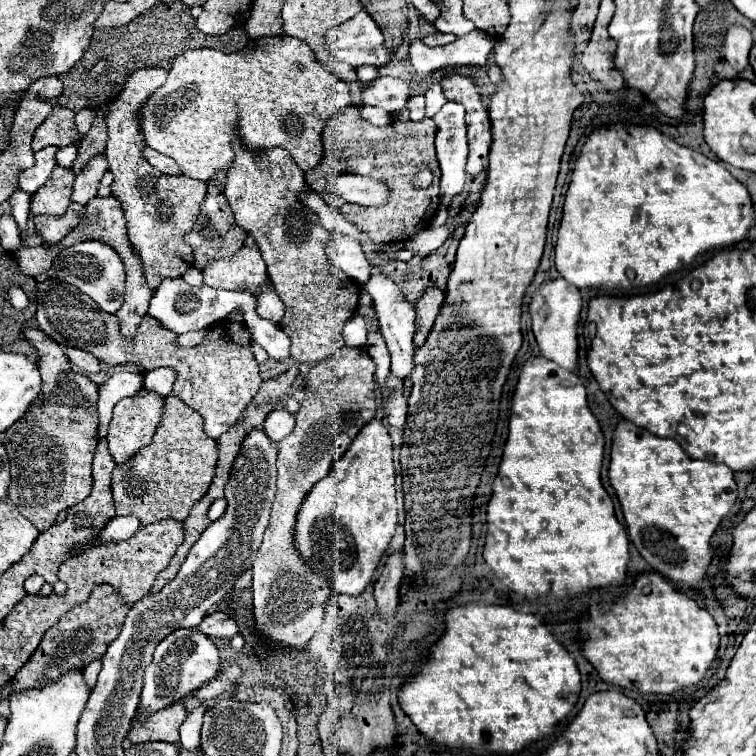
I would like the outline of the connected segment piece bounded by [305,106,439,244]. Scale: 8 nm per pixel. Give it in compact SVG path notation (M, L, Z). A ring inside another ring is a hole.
M347 106L325 124L321 138L323 138L323 160L313 170L305 172L305 180L307 180L307 186L313 192L317 192L323 200L331 196L331 186L325 182L329 176L335 176L335 174L355 172L355 174L385 180L391 186L389 202L379 208L347 204L345 200L329 202L329 206L339 210L345 220L349 220L359 230L363 230L375 244L403 242L403 240L409 240L405 236L413 236L417 232L417 226L419 230L429 226L437 208L435 198L439 194L437 190L439 180L435 178L433 184L425 190L415 190L411 180L413 180L413 174L423 166L431 168L433 174L439 174L439 164L435 158L435 122L431 118L423 118L421 122L391 122L379 128L363 120L355 106Z

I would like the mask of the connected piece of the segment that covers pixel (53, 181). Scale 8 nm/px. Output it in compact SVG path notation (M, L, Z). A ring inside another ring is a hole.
M55 166L51 178L33 194L31 212L47 216L63 216L71 204L75 174L67 168Z

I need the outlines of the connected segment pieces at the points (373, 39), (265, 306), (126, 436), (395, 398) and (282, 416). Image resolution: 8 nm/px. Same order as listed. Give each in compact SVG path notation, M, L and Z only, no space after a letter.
M365 10L327 30L325 44L329 54L353 68L363 64L383 66L393 60L393 54L383 44L383 32Z
M273 286L271 290L263 290L259 292L259 298L257 298L257 314L261 318L269 318L271 322L279 324L281 318L285 316L285 304L281 302L281 298L275 294Z
M145 388L139 390L135 396L123 398L119 404L115 404L113 420L109 424L107 442L109 442L109 452L117 464L127 462L133 454L137 454L143 446L147 446L151 442L153 432L161 420L161 412L163 412L163 398L155 392L145 390Z
M391 394L389 398L385 398L383 408L387 412L387 420L389 424L401 428L405 424L405 416L407 416L407 400L401 394Z
M273 410L263 424L263 430L271 442L283 440L285 436L289 436L289 432L293 432L293 428L295 428L295 418L287 410Z

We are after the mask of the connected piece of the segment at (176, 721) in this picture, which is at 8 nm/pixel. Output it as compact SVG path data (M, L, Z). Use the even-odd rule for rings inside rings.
M175 702L161 712L155 712L149 716L145 722L137 722L137 716L133 718L133 726L127 734L127 740L131 744L139 742L151 742L151 740L161 740L161 742L179 742L179 728L187 718L187 708L183 702Z

